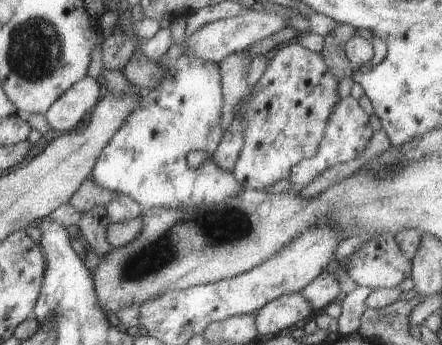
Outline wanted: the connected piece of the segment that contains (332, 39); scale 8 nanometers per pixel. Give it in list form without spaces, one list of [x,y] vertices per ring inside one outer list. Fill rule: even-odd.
[[[334,22],[333,30],[324,36],[323,50],[320,55],[329,68],[329,72],[338,80],[352,76],[354,68],[345,56],[345,42],[356,34],[356,29],[349,24]]]

